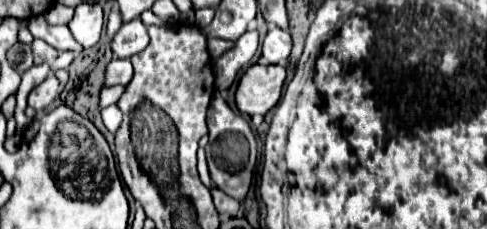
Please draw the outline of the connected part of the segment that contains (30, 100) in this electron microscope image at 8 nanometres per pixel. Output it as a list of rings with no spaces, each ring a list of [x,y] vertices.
[[[49,74],[45,78],[45,82],[41,82],[39,86],[35,86],[29,96],[27,96],[27,104],[31,108],[35,108],[37,112],[43,112],[45,108],[49,108],[55,100],[59,98],[59,80],[55,78],[55,74]]]

